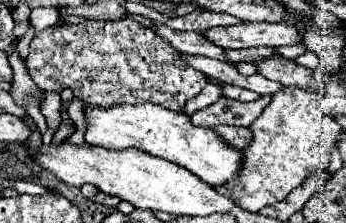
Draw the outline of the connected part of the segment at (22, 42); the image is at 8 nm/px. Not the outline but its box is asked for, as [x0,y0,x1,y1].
[17,23,35,60]

